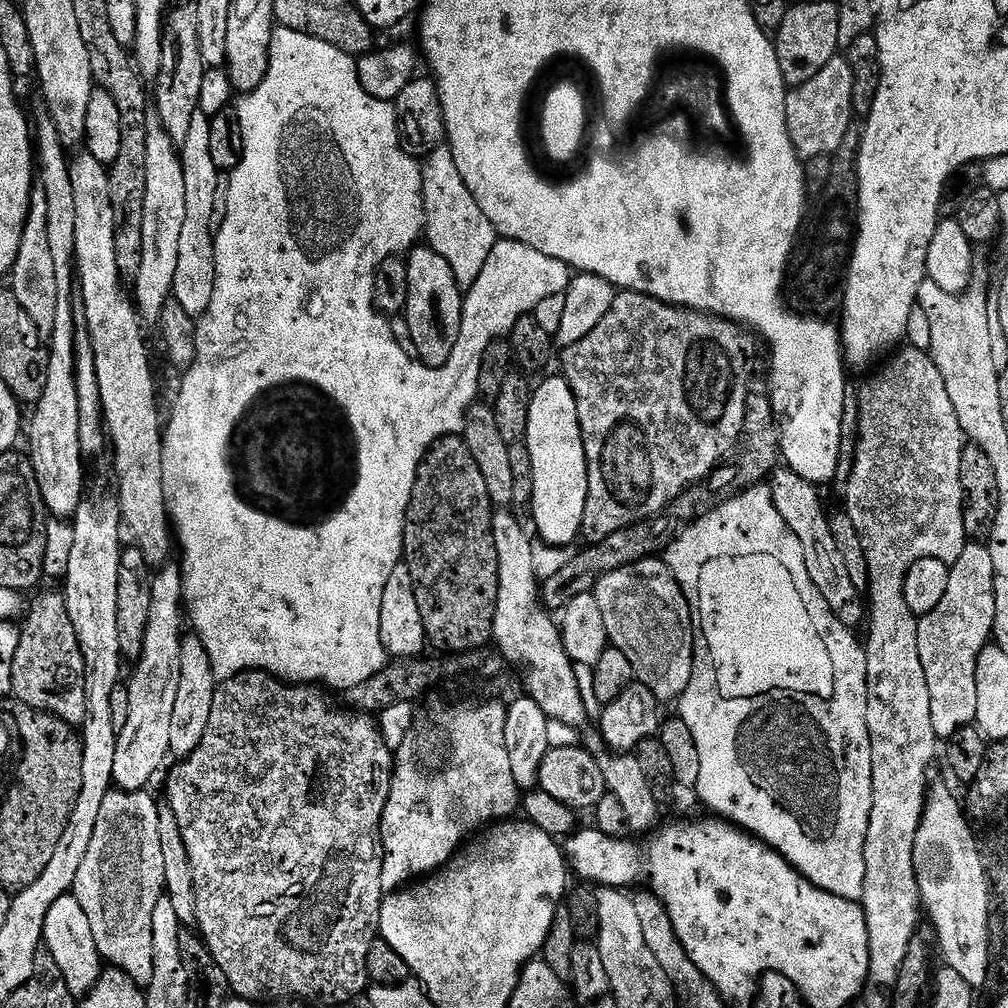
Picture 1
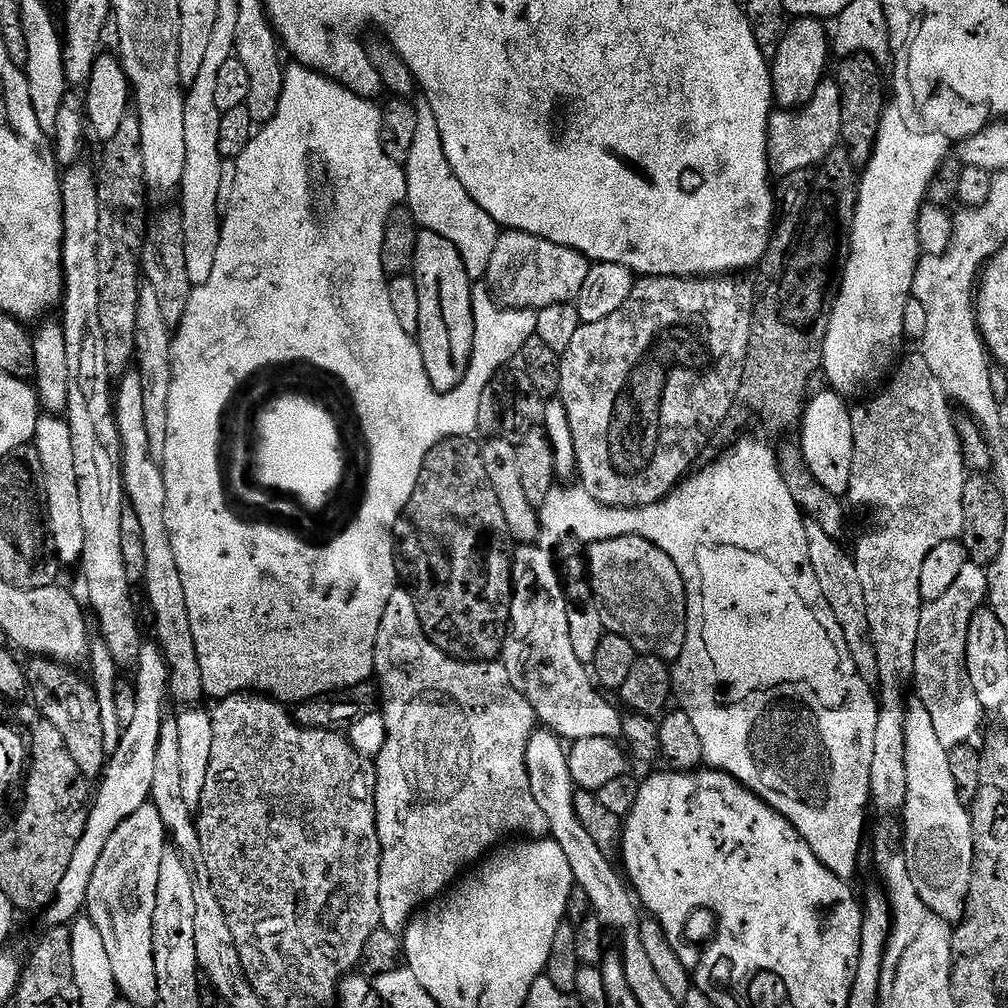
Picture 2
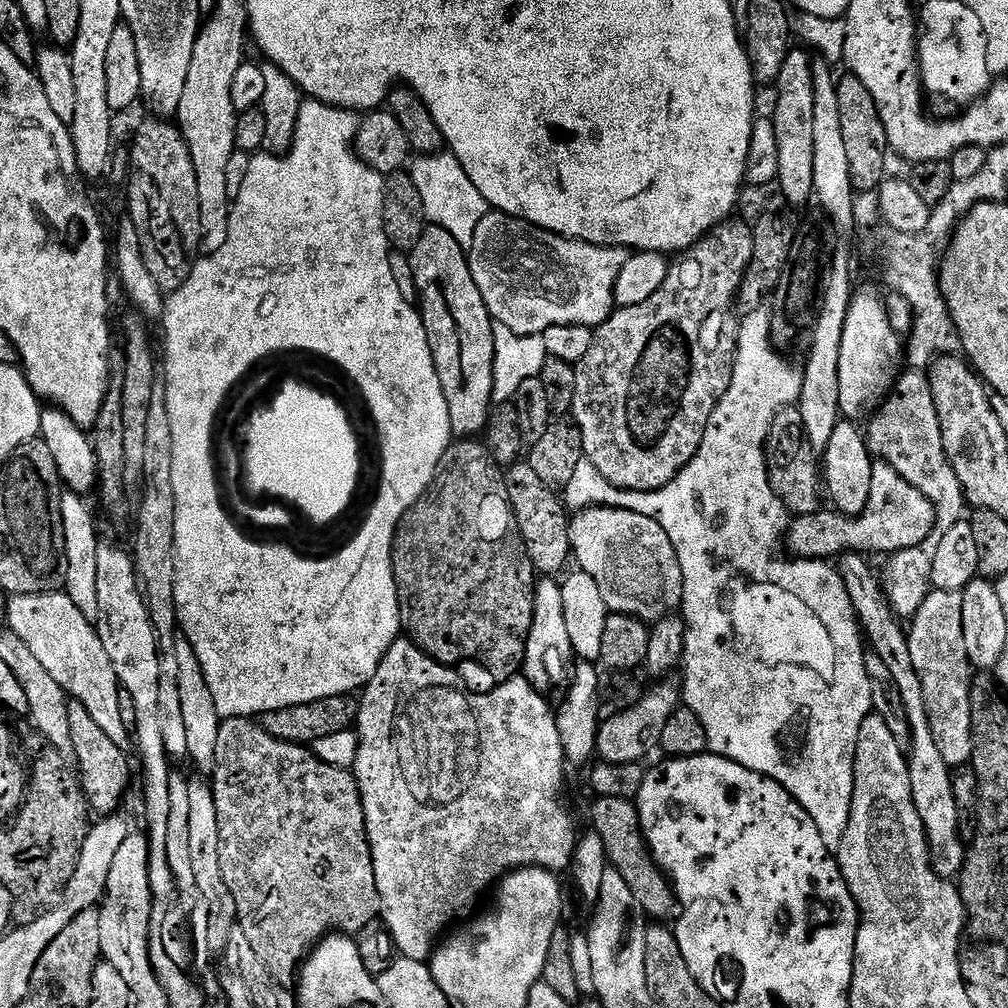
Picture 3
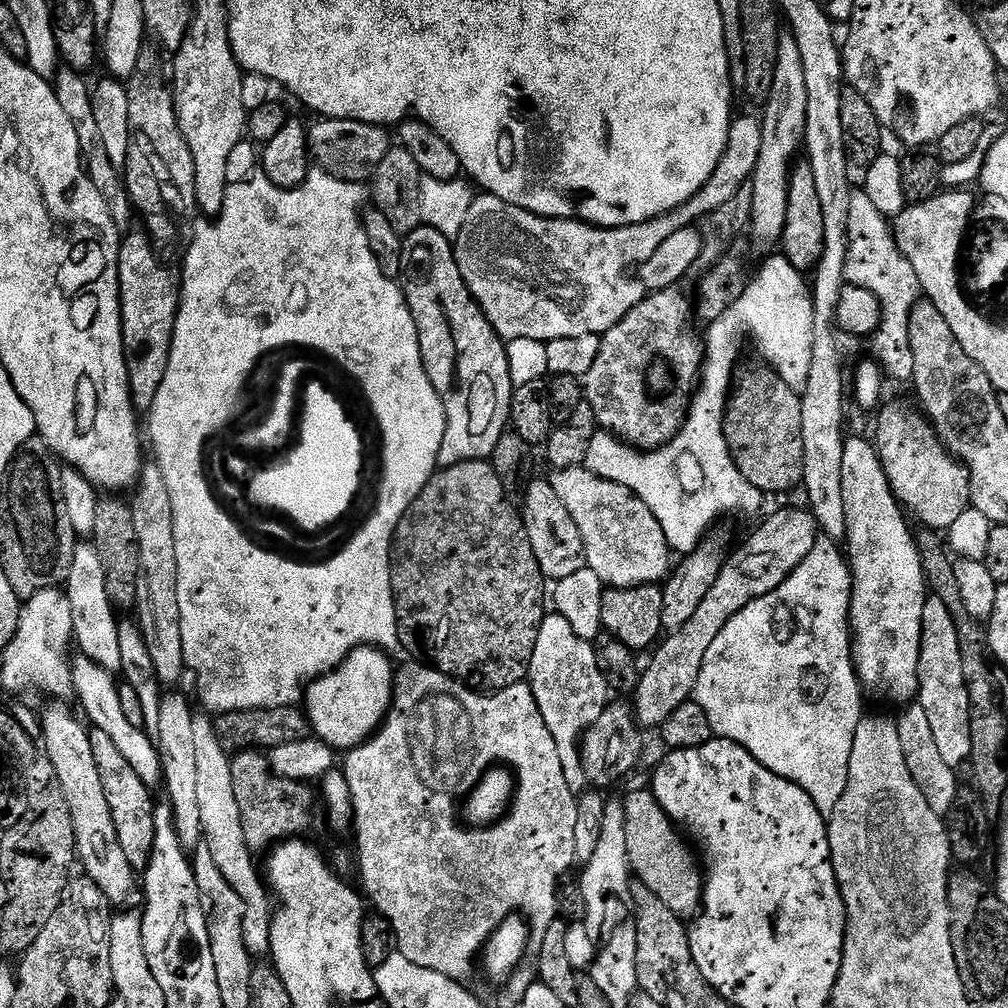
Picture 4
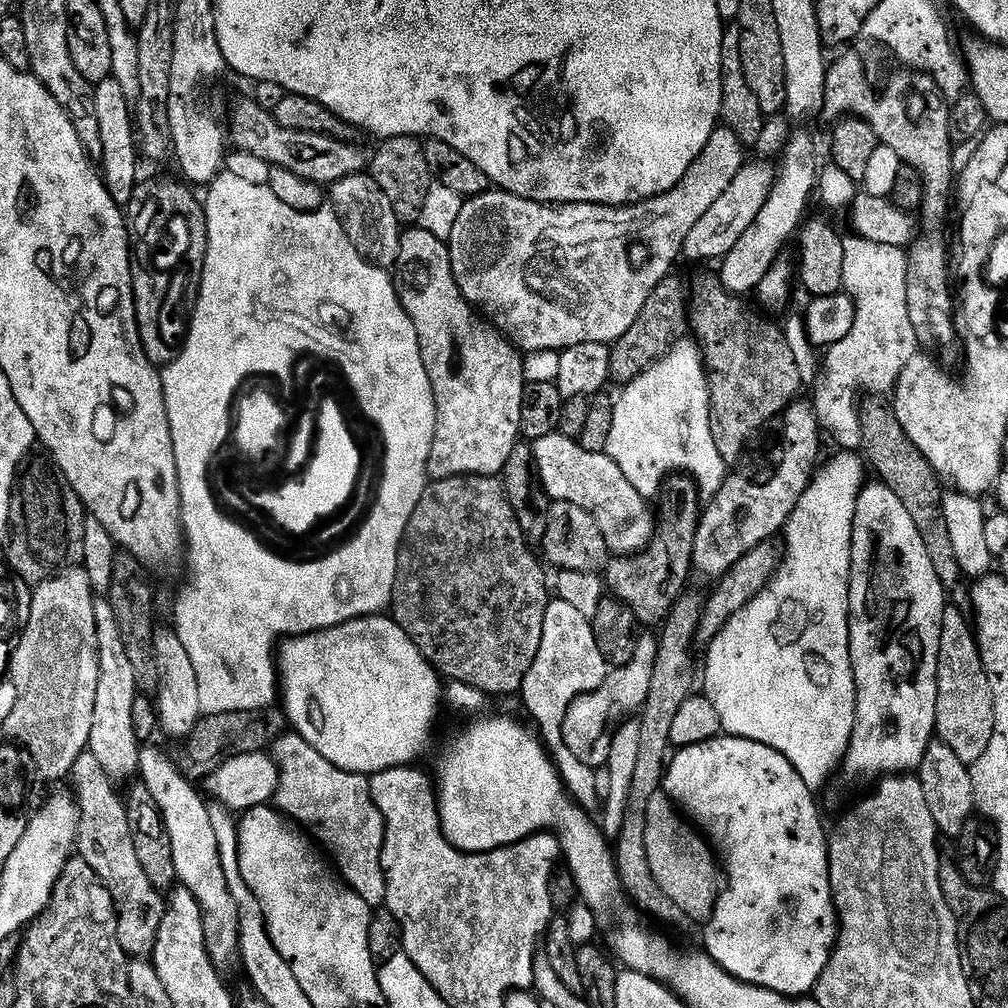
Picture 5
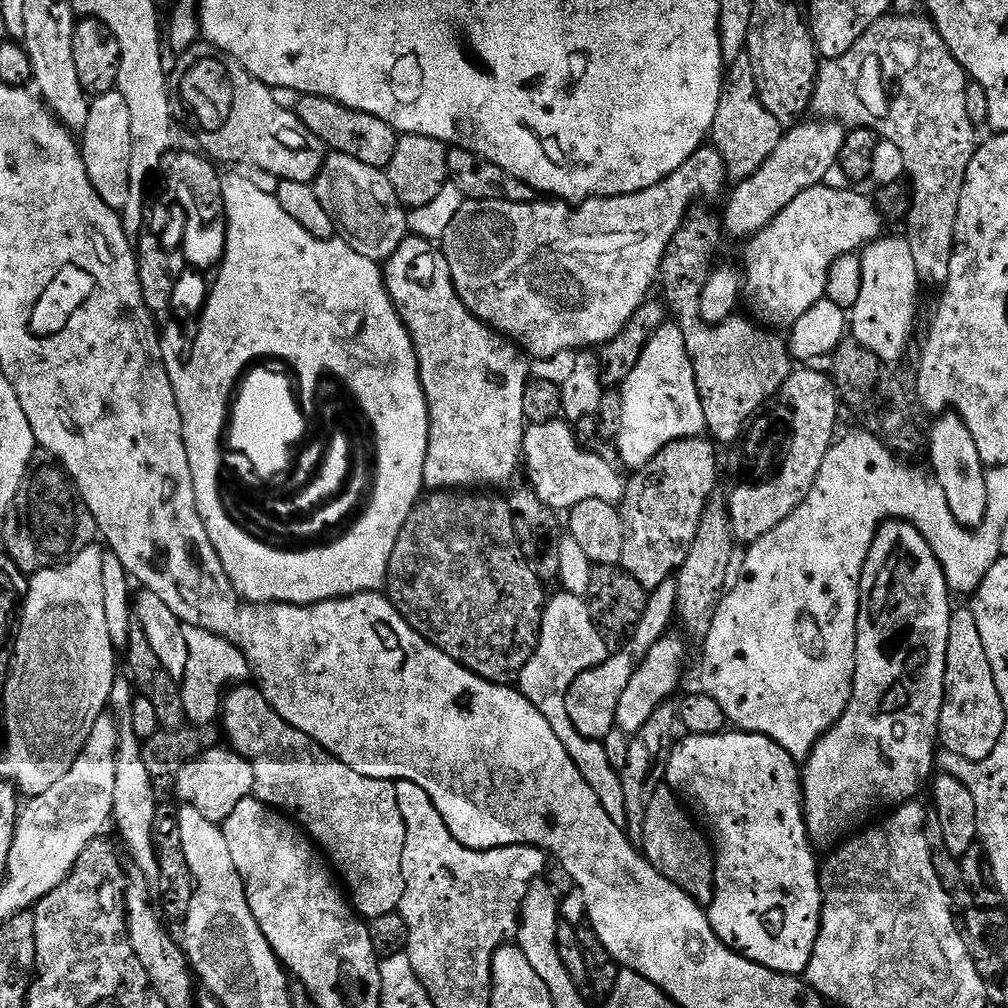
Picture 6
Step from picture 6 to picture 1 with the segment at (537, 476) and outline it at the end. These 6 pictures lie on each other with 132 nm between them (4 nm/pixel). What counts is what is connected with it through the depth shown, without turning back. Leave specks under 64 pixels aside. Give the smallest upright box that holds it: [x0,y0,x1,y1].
[594,558,696,702]

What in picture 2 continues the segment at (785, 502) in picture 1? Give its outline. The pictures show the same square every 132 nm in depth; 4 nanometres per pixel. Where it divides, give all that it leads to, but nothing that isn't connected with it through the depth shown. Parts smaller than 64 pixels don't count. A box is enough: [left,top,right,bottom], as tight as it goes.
[804,520,879,685]

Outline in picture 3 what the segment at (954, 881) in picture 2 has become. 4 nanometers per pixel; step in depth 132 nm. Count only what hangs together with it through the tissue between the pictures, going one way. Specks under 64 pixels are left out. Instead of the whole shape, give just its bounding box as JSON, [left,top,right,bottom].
[838,552,966,878]

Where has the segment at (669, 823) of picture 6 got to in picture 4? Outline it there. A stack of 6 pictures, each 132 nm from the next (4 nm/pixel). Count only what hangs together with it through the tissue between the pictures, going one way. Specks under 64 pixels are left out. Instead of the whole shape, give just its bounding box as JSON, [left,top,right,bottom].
[623,787,706,920]

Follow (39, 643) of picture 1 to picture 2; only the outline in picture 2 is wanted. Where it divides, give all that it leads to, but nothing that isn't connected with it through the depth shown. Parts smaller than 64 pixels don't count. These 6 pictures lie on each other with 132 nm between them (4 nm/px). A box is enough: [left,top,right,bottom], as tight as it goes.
[26,658,108,778]

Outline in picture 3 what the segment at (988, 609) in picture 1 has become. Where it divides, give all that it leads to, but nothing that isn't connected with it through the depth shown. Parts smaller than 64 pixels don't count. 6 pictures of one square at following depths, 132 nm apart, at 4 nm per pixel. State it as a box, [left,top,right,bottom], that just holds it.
[907,591,974,769]

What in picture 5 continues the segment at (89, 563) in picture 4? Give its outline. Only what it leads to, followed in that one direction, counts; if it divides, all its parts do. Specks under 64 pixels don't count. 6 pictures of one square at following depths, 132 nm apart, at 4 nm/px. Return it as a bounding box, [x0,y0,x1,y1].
[87,599,142,782]

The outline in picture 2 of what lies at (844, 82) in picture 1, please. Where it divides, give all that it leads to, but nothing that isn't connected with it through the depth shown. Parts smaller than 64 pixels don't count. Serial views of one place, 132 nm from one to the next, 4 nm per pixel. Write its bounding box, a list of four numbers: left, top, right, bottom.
[768,78,842,177]

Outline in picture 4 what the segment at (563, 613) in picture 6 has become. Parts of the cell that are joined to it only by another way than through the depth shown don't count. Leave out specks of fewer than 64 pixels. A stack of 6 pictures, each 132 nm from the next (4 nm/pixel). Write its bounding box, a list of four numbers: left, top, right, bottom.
[527,614,610,794]

